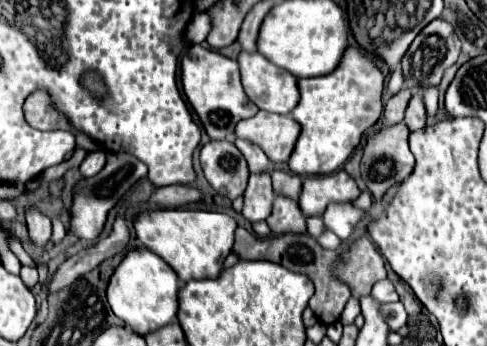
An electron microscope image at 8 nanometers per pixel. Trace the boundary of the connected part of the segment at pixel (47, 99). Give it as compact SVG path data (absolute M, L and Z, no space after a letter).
M35 90L27 100L25 100L25 120L37 128L37 130L69 130L77 132L73 124L57 110L53 108L53 98L47 90Z

